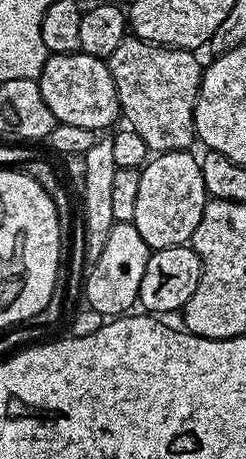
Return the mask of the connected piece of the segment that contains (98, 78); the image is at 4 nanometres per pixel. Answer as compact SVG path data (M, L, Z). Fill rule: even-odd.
M83 52L53 54L44 62L38 81L42 100L46 100L46 108L50 108L57 122L104 132L107 126L115 127L116 118L118 122L121 117L114 76L110 76L110 68L103 58Z

